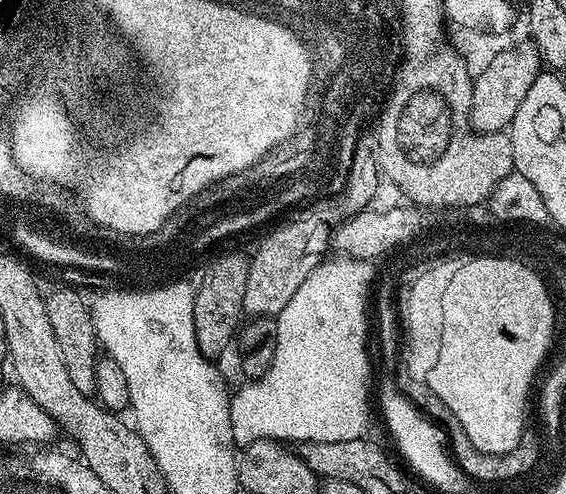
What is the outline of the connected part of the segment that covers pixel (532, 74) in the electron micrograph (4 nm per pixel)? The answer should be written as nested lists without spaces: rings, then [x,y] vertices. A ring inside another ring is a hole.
[[[533,43],[503,47],[490,64],[474,76],[474,94],[470,107],[470,124],[475,132],[506,132],[516,118],[516,110],[528,98],[528,90],[539,83],[538,71],[544,63]]]

